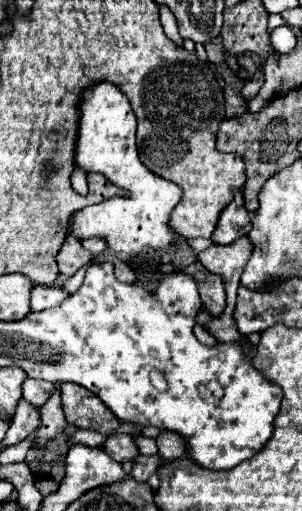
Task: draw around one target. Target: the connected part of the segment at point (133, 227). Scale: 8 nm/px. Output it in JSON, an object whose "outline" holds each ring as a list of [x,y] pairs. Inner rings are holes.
{"outline":[[[96,83],[82,95],[80,105],[80,131],[74,151],[76,167],[102,173],[110,183],[130,193],[130,197],[110,197],[102,205],[80,209],[72,215],[68,229],[78,239],[100,235],[108,241],[108,247],[124,253],[140,253],[144,249],[180,251],[174,243],[174,231],[168,227],[172,207],[180,203],[182,189],[168,179],[154,175],[146,169],[136,149],[136,117],[130,101],[112,83]]]}

